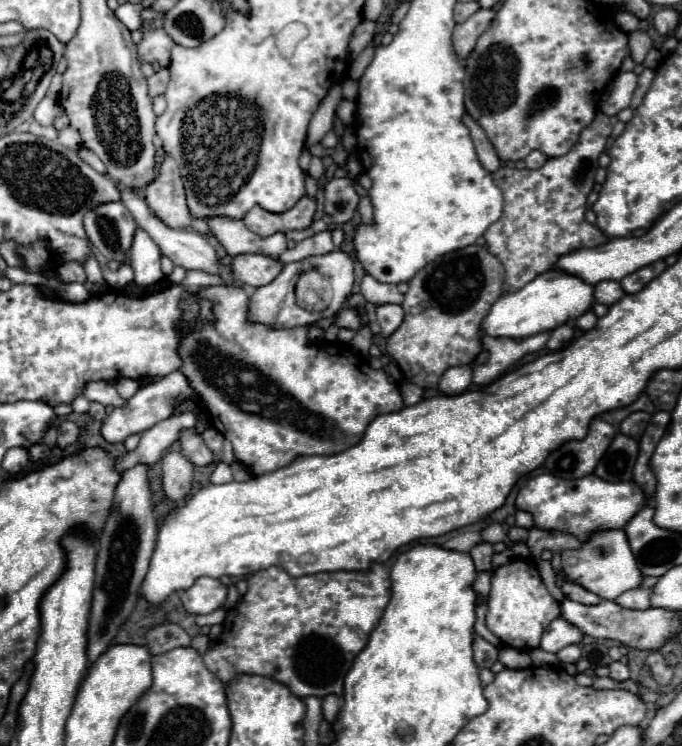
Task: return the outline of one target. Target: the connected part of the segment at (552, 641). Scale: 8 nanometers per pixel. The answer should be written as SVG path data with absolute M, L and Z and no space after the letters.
M556 618L554 622L550 622L550 626L546 628L546 634L542 634L542 642L540 642L540 648L544 652L558 652L562 650L564 646L570 646L570 644L580 644L582 640L582 632L568 624L566 620L562 618Z

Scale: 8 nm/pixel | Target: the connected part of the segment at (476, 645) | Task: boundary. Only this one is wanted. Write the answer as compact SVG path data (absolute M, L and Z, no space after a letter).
M474 636L472 650L474 650L474 662L476 662L478 668L490 668L498 660L496 646L492 646L490 642L486 642L480 636Z

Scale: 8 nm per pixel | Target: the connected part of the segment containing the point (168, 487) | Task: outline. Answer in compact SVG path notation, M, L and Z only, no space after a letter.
M170 450L160 460L162 464L162 484L166 496L182 500L192 486L192 462L178 450Z

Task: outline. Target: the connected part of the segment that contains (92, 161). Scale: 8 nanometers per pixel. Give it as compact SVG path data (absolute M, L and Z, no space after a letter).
M80 148L80 150L78 150L78 154L80 154L80 156L82 156L82 160L84 160L86 164L90 164L94 170L98 170L100 174L106 174L106 166L104 166L104 162L102 162L94 152Z

